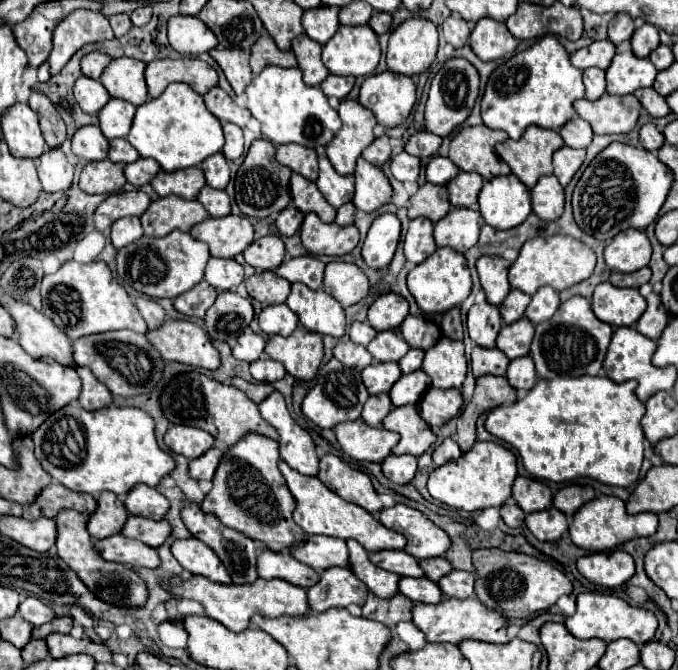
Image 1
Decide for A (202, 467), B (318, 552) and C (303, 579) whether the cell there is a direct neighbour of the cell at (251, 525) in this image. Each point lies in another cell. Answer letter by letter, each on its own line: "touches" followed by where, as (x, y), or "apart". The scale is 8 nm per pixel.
A: touches (218, 464)
B: touches (301, 543)
C: touches (275, 552)

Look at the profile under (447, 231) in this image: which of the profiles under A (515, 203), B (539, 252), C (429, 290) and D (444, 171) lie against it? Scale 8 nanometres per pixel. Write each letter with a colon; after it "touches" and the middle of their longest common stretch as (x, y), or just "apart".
A: touches (479, 214)
B: apart
C: touches (451, 248)
D: apart

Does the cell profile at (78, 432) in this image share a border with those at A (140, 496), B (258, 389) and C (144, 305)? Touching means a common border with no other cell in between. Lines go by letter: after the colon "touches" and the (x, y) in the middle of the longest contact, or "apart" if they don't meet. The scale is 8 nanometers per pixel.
A: touches (138, 486)
B: apart
C: apart

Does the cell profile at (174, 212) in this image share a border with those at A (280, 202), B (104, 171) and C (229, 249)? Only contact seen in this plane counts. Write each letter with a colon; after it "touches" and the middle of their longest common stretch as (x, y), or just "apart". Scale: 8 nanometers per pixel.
A: apart
B: apart
C: touches (198, 222)

